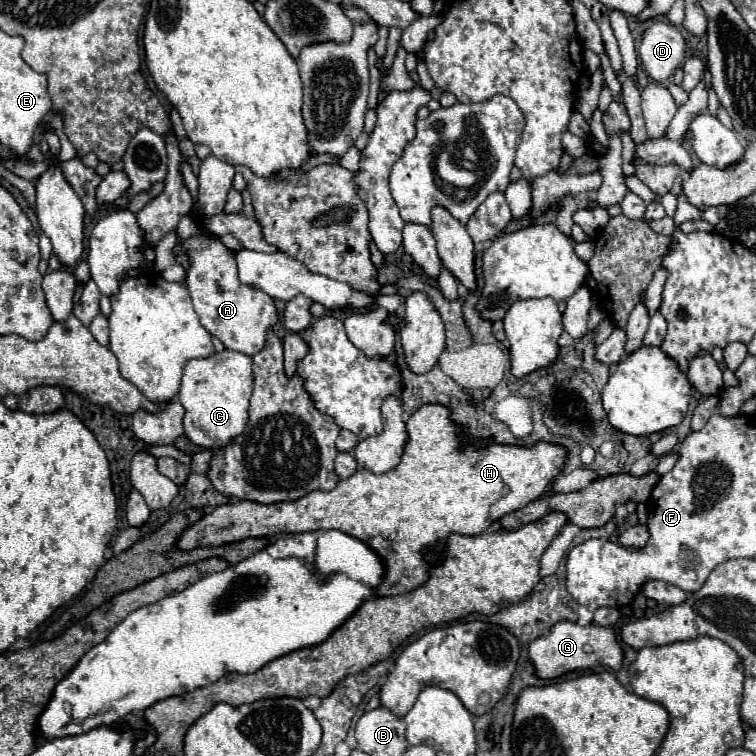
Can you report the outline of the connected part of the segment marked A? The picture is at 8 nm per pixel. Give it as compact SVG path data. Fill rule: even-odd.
M194 236L184 240L184 248L190 258L190 270L186 276L186 286L190 290L194 308L200 316L202 326L222 340L228 350L254 356L264 348L266 330L278 322L274 300L262 290L252 290L244 286L236 274L236 262L232 262L232 250L228 250L220 240L208 236Z

